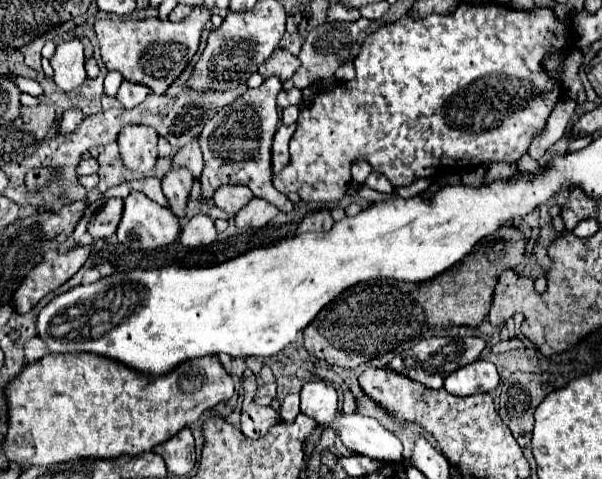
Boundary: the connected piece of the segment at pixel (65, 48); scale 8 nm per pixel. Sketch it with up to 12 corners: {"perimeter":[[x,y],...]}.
{"perimeter":[[80,39],[56,45],[50,65],[60,89],[86,81]]}

